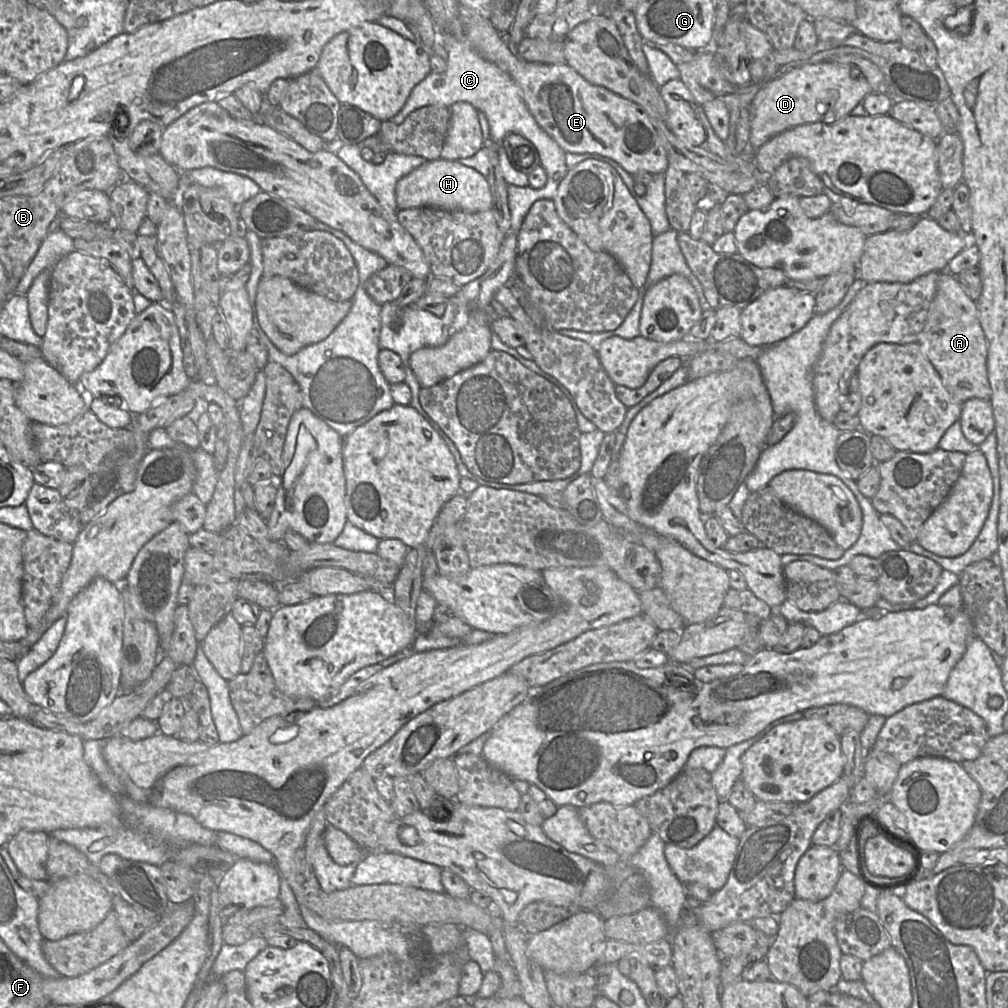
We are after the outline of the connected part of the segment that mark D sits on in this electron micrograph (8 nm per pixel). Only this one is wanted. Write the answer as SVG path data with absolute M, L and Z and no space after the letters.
M823 61L795 67L766 84L751 102L749 144L757 150L772 137L796 126L833 124L850 115L870 93L869 82L855 66Z

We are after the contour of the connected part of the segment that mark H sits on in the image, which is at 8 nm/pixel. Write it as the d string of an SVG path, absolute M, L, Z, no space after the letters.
M442 158L425 161L400 178L395 187L395 197L398 209L433 207L475 213L490 210L492 207L492 195L485 176L458 161Z

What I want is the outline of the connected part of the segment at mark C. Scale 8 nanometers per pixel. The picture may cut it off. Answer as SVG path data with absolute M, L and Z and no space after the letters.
M438 31L439 41L447 51L446 70L443 73L430 72L411 90L402 109L389 121L400 124L414 110L424 106L450 107L455 102L470 103L477 111L485 114L489 125L489 138L495 144L501 144L509 133L522 135L537 149L540 166L546 172L546 184L540 189L530 186L520 187L507 184L508 207L511 216L511 230L518 232L525 216L534 202L540 199L553 199L560 181L568 168L565 164L565 152L542 130L529 112L522 92L512 77L494 63L483 58L460 37Z

